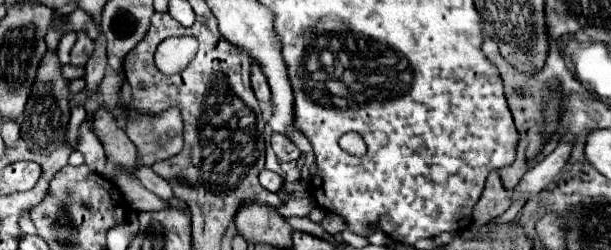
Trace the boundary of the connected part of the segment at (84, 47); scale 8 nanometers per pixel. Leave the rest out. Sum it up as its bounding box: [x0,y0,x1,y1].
[71,32,93,66]

